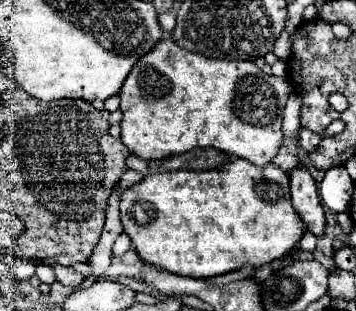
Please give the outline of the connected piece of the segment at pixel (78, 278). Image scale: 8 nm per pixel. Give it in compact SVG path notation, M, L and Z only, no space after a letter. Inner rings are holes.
M52 264L52 266L54 266L54 270L56 270L56 280L58 280L58 282L62 282L62 284L66 284L66 286L74 286L74 288L78 288L78 286L84 282L84 276L78 274L78 272L74 272L72 268L62 268L62 266L58 266L58 264Z

